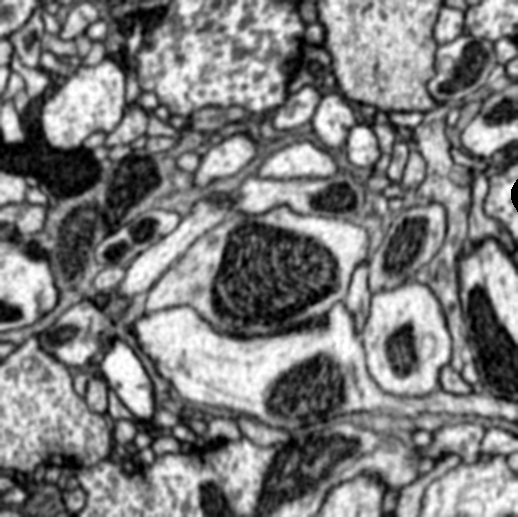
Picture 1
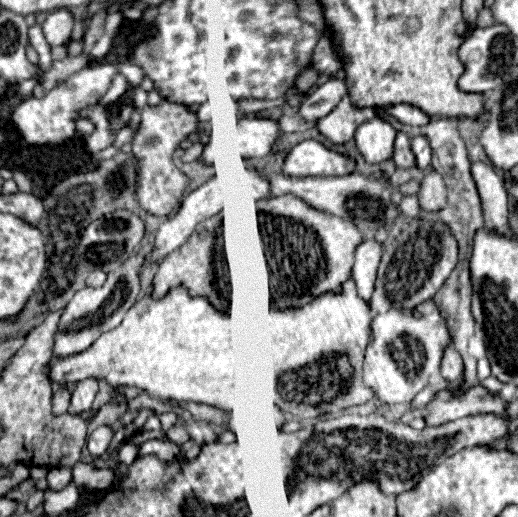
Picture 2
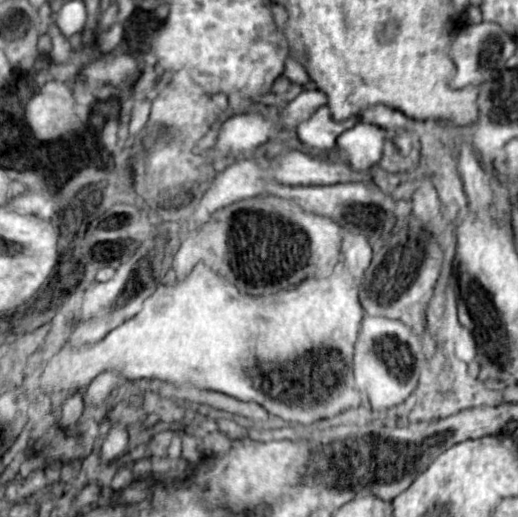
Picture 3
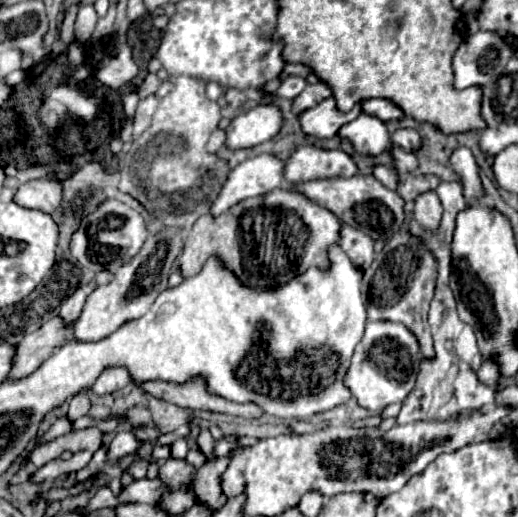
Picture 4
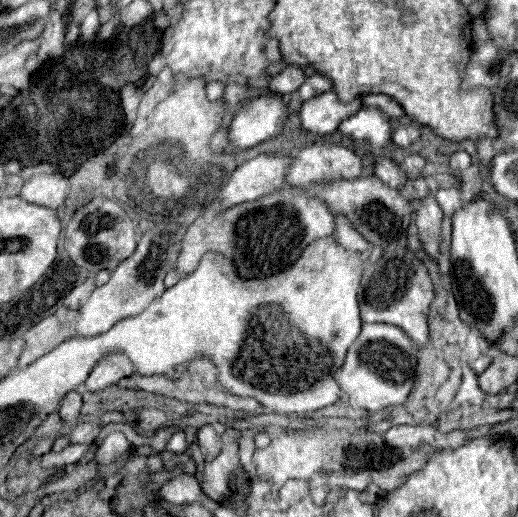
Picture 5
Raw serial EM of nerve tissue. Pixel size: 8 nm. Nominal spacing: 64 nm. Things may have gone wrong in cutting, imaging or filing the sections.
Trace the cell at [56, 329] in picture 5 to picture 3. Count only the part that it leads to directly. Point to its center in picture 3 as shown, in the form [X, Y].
[14, 364]

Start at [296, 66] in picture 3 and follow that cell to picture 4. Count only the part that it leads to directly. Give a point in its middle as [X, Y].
[292, 69]

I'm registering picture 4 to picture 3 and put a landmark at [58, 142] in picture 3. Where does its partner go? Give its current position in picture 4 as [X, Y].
[63, 141]

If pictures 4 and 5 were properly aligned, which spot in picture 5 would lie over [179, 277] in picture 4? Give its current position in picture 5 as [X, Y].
[173, 279]

